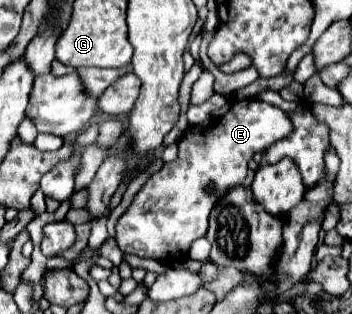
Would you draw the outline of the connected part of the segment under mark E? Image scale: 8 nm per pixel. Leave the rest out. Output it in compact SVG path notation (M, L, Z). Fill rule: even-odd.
M229 100L225 106L211 112L203 124L189 124L185 134L177 140L177 160L155 172L119 218L115 242L121 252L139 258L155 258L161 262L187 256L193 240L205 236L209 214L215 204L233 186L243 184L247 176L247 164L253 154L263 152L289 132L291 120L287 114L277 106L257 100ZM153 192L159 192L161 202L173 200L173 204L147 204L147 200L153 198Z

